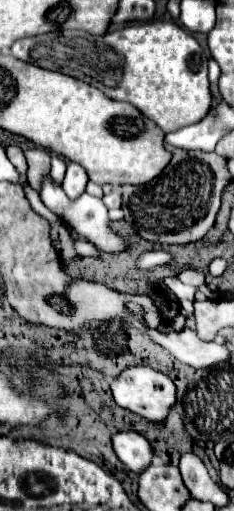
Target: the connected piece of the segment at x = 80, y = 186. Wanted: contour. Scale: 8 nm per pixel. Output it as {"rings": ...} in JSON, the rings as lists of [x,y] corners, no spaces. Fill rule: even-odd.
{"rings":[[[70,162],[68,170],[66,170],[66,176],[64,176],[64,182],[62,182],[62,188],[64,188],[66,196],[68,198],[78,198],[86,190],[86,184],[88,184],[88,176],[86,176],[84,168],[80,164]]]}

